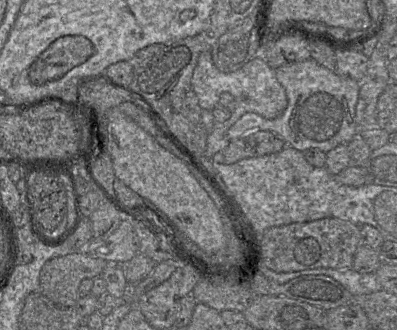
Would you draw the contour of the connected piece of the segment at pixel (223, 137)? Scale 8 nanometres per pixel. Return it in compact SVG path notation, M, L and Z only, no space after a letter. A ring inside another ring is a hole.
M202 52L197 60L191 77L191 86L195 92L198 104L202 110L212 111L219 103L220 95L230 93L235 99L235 108L230 117L223 123L217 123L208 132L204 157L212 158L217 152L222 152L229 144L228 129L245 113L255 113L265 119L275 119L287 107L287 97L284 88L278 82L275 71L271 69L262 56L255 56L238 70L231 73L219 71L212 62L211 52Z

